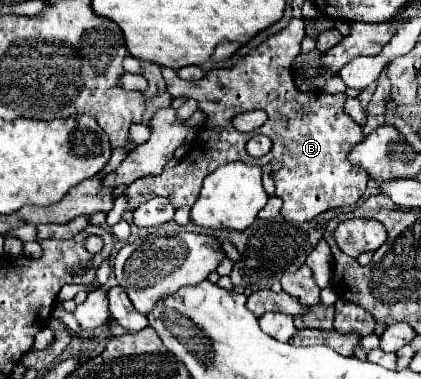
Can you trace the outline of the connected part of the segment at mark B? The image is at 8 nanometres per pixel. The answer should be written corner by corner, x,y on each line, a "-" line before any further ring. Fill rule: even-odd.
290,19
286,29
268,37
248,55
240,57
234,67
212,69
200,81
184,81
174,69
160,67
168,91
174,97
184,95
196,99
200,103
198,109
204,111
208,119
190,143
188,155
176,167
166,167
160,175
142,177
124,191
130,197
128,209
158,195
168,197
176,209
182,205
192,207
200,195
204,177
232,161
244,161
260,167
270,161
280,161
282,169
274,171
272,179
276,183
276,195
284,201
282,217
288,221
304,223
328,209
354,205
362,197
370,179
364,169
348,163
348,151
364,139
362,127
342,111
346,95
328,95
324,91
302,93
296,89
290,65
300,53
304,35
304,19
-
254,109
264,109
268,113
268,121
252,133
236,131
232,117
-
260,133
272,139
272,149
264,157
256,159
246,153
246,143

